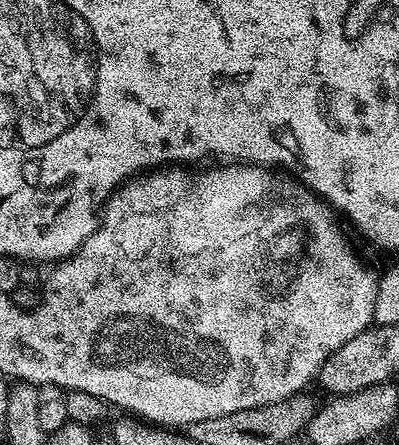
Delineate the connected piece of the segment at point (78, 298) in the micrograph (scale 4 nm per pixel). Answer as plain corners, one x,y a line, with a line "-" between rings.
225,162
222,168
205,168
202,172
188,172
185,166
161,166
156,170
146,171
136,178
130,178
105,201
103,205
103,215
99,220
97,231
83,242
83,246
78,248
71,256
66,256
58,263
61,270
61,284
57,288
65,288
65,328
57,328
57,324
41,324
41,336
37,336
37,344
33,348
45,348
41,352
41,360
37,360
37,385
56,384
62,390
72,390
74,392
86,391
87,394
94,395
95,398
104,400
106,404
114,409
126,408
126,413
136,414
146,422
152,422
157,426
188,426
195,422
203,422
211,418
223,418
225,414
235,414
237,410
251,410
259,406
271,406
275,402
283,402
287,398
304,393
309,383
314,383
315,377
329,359
341,349
351,338
355,338
364,332
366,328
374,323
374,312
377,306
377,289
379,276
373,273
363,261
357,257
355,249
349,245
349,240
345,237
345,232
341,229
341,224
337,221
337,216
332,207
321,196
306,187
300,179
291,177
289,174
282,174
277,170
270,170
265,166
258,166
248,162

